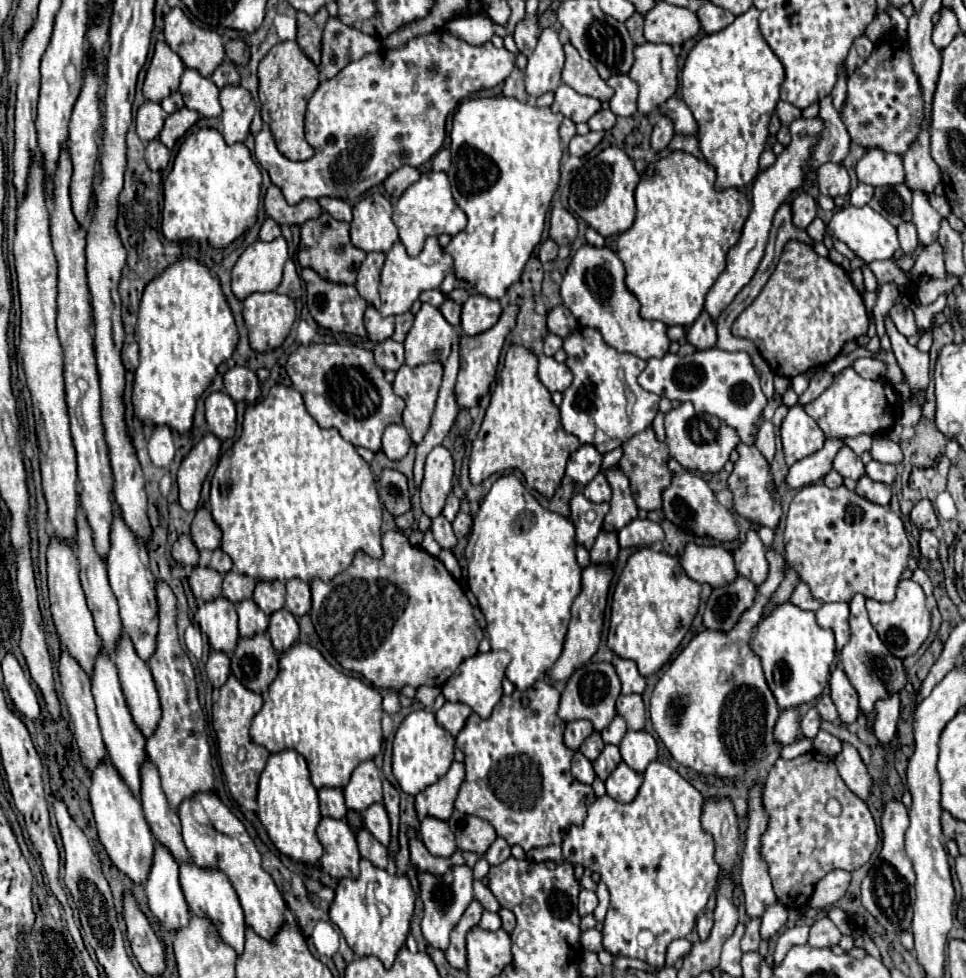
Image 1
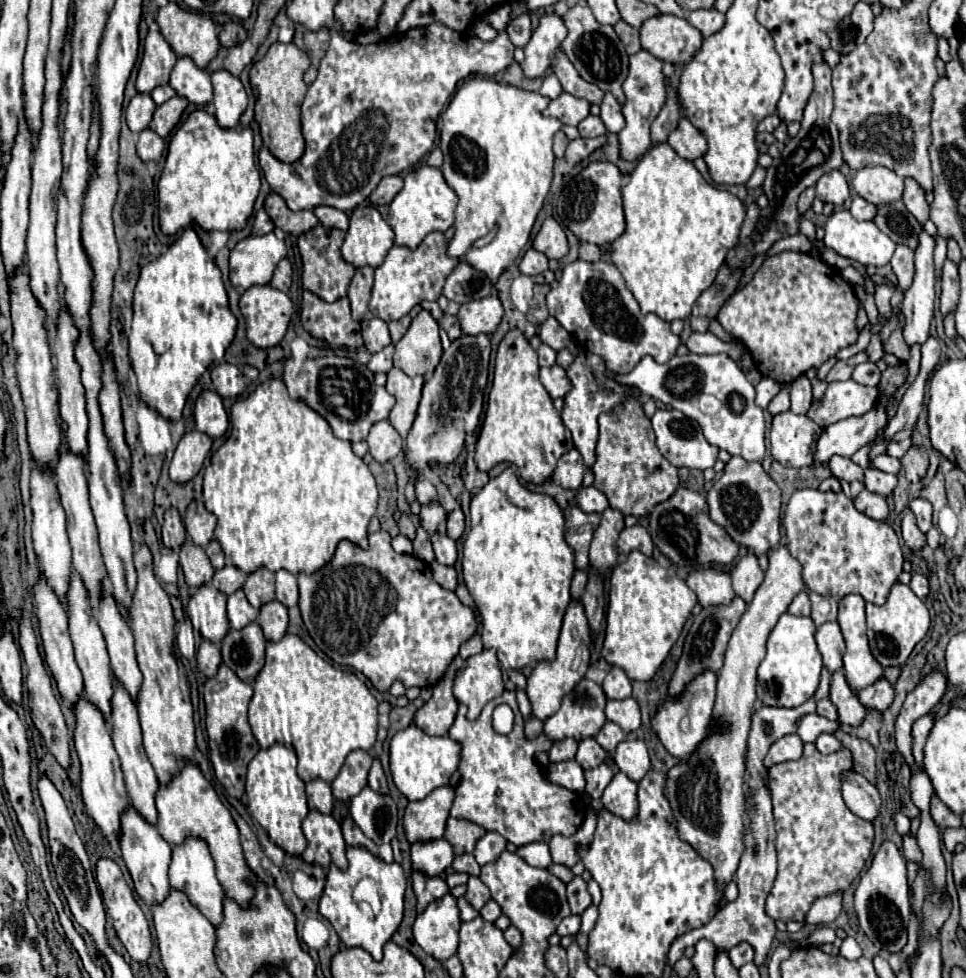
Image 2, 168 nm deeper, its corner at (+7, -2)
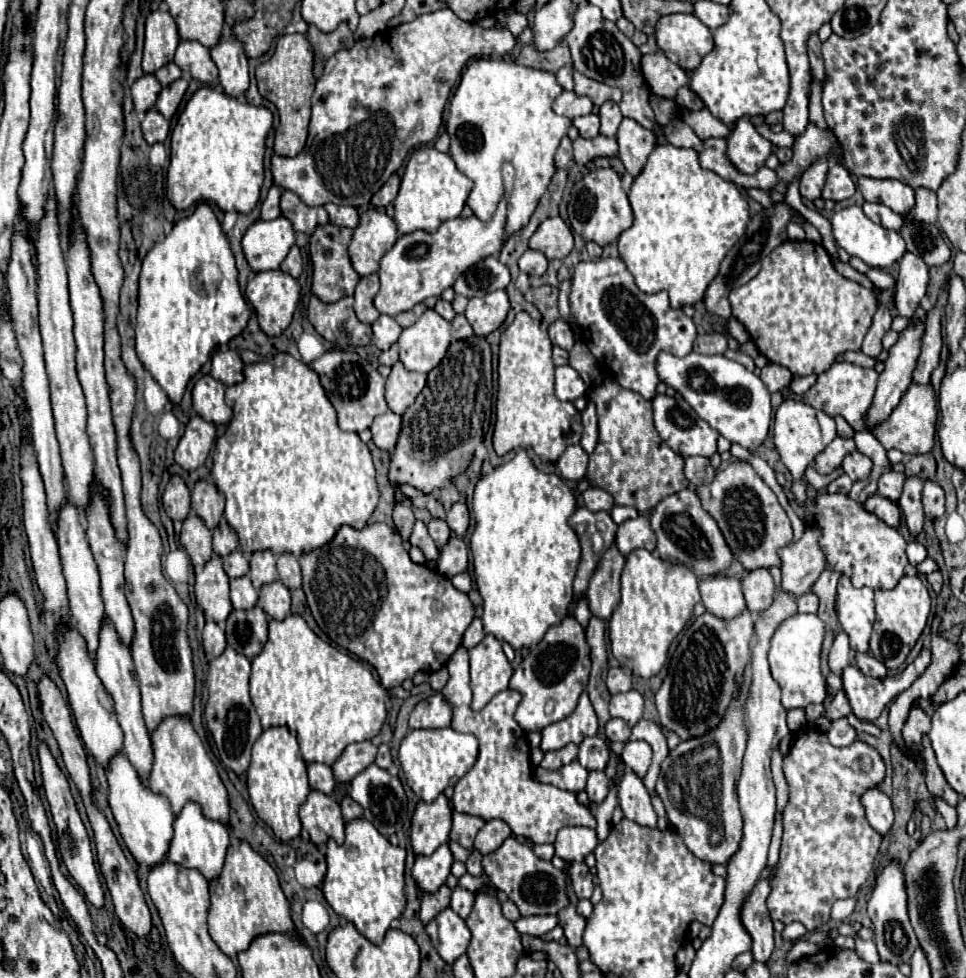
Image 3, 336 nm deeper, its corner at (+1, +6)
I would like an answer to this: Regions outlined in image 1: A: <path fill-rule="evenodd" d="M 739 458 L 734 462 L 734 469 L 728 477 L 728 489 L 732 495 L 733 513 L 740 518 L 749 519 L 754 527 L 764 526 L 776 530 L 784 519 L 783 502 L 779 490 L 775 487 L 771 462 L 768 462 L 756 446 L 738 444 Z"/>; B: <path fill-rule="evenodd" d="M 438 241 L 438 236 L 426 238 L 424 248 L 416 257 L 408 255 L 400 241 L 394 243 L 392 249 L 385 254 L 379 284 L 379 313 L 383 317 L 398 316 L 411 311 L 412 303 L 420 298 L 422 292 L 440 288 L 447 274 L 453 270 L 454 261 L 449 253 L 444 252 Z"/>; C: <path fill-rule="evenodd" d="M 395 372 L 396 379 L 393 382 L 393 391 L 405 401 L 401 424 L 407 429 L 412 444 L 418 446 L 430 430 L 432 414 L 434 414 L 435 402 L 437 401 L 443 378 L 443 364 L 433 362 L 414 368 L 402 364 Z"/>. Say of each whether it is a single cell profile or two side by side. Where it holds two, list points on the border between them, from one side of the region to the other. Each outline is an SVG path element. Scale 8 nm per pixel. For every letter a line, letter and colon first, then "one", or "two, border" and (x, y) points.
A: one
B: one
C: one

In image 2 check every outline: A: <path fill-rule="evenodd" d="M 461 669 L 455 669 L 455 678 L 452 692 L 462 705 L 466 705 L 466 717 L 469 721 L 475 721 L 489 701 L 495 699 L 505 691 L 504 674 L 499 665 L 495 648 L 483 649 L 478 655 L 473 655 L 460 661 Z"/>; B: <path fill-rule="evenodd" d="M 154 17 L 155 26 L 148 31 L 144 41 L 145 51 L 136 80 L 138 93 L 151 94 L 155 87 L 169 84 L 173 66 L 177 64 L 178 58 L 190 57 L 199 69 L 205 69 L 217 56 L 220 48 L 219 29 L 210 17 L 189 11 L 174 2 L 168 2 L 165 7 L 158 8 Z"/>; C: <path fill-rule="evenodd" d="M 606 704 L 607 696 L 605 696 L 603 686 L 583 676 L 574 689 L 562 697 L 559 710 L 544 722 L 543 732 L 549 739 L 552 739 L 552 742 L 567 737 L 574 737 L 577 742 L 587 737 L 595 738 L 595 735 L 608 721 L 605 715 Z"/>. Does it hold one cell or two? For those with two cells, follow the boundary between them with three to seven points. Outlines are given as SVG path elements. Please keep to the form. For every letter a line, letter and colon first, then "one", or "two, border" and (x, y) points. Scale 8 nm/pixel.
A: one
B: two, border (156, 26), (156, 29), (177, 58)
C: one

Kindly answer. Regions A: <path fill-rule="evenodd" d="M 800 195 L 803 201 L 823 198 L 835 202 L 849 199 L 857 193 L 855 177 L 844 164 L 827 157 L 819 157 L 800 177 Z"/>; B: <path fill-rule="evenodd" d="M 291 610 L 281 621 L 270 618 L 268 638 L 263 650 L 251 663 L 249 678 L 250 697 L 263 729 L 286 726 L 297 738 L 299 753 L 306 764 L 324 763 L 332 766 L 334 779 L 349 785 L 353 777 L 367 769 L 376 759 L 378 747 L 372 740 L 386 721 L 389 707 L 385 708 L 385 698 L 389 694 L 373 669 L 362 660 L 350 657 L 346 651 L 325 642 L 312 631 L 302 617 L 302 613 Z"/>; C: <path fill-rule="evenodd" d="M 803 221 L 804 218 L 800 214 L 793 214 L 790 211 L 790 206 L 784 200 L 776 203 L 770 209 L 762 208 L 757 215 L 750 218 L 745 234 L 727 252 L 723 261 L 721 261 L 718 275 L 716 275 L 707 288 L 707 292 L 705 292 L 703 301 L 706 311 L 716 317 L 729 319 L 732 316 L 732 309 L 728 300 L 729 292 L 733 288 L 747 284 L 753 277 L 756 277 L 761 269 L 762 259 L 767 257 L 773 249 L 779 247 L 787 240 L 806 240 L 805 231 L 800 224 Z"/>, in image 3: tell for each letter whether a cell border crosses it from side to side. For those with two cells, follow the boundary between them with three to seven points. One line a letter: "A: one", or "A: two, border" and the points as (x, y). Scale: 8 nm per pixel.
A: two, border (829, 160), (825, 179), (821, 197)
B: two, border (369, 740), (361, 739), (351, 742), (331, 765)
C: two, border (799, 224), (790, 221), (784, 227), (788, 239)

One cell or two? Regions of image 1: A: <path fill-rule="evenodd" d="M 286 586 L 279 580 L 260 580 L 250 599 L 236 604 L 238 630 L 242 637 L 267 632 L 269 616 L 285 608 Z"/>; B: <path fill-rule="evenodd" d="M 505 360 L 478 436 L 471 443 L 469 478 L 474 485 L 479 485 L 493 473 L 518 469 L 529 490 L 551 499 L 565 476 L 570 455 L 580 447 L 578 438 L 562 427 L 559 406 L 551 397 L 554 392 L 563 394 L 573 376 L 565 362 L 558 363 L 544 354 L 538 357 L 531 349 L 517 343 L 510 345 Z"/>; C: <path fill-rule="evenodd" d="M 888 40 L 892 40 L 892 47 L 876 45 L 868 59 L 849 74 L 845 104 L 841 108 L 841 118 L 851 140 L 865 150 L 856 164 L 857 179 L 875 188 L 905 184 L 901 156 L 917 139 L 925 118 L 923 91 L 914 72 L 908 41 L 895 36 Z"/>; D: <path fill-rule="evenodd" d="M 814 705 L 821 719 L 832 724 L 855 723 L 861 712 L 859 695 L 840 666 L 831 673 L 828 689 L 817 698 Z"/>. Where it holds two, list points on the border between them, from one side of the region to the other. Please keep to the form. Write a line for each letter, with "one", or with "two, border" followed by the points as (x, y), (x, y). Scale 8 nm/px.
A: two, border (251, 597), (253, 602), (269, 615)
B: two, border (539, 357), (537, 376), (550, 394)
C: two, border (865, 150), (879, 148), (886, 152), (895, 152), (901, 155)
D: two, border (827, 689), (834, 706), (840, 722)

